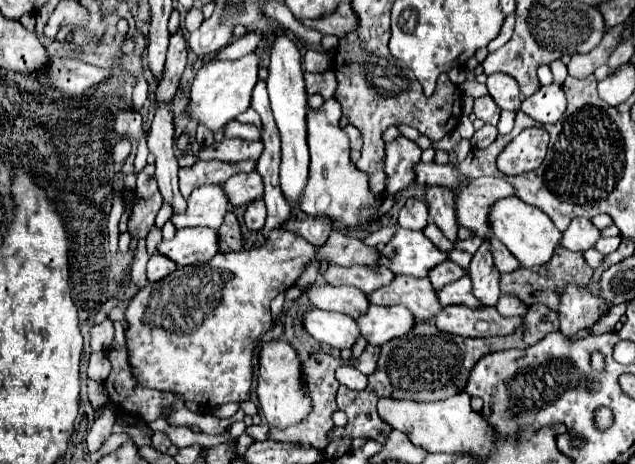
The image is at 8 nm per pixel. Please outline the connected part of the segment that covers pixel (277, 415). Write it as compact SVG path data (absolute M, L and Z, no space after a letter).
M265 341L259 349L259 375L257 375L257 399L261 405L261 411L265 413L265 419L269 425L275 427L289 427L291 423L299 423L307 411L311 411L311 401L307 399L307 393L303 393L303 381L301 381L301 363L297 359L295 349L285 341Z

